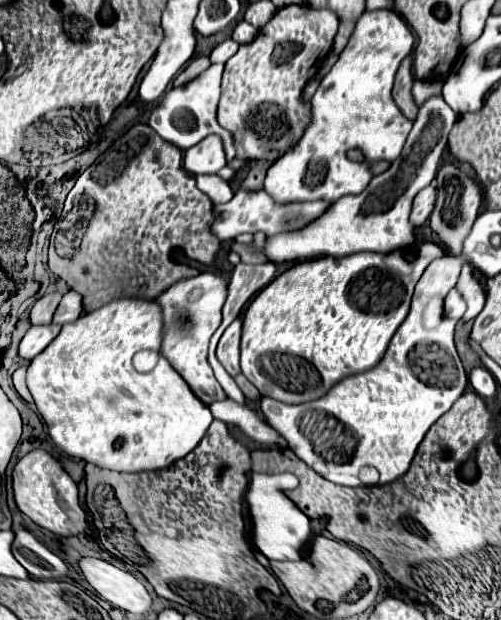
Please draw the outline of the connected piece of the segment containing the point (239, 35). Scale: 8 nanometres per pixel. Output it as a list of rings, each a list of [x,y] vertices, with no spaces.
[[[245,20],[237,22],[237,26],[235,26],[235,30],[233,30],[233,38],[235,38],[235,42],[239,42],[239,44],[251,42],[251,40],[255,38],[255,34],[257,34],[257,28],[253,28],[251,24],[247,24]]]

